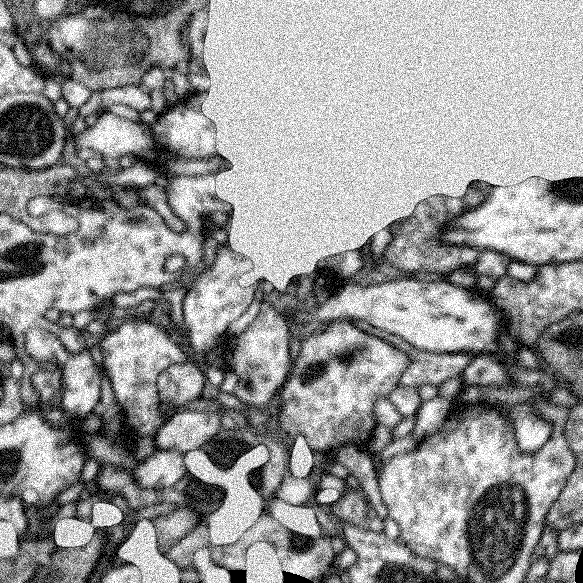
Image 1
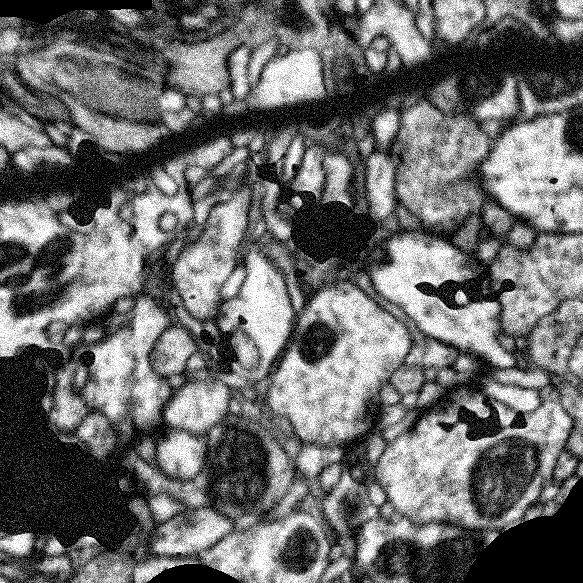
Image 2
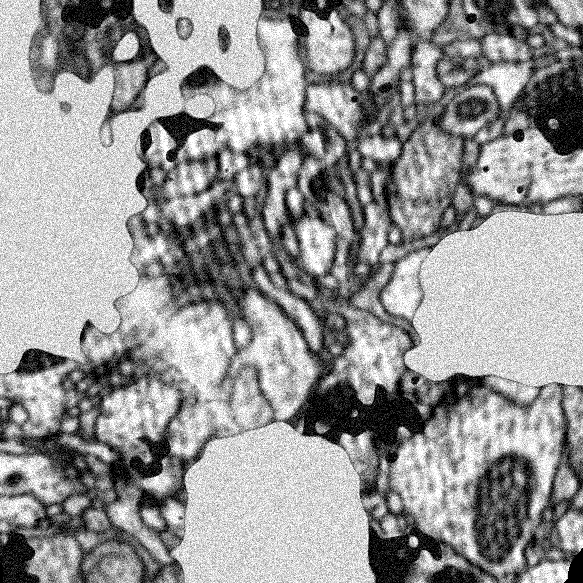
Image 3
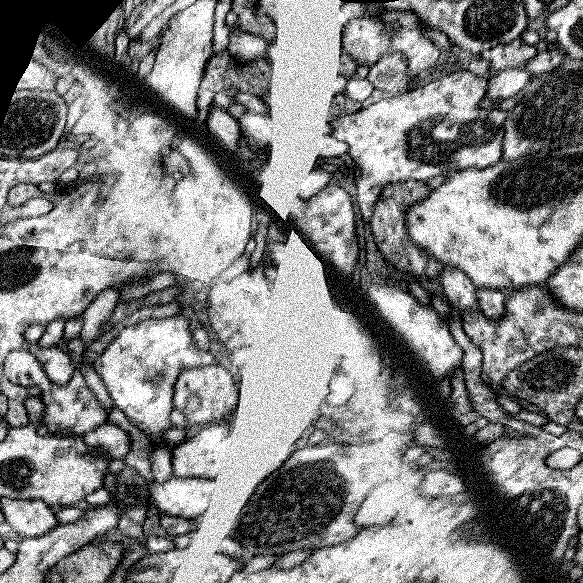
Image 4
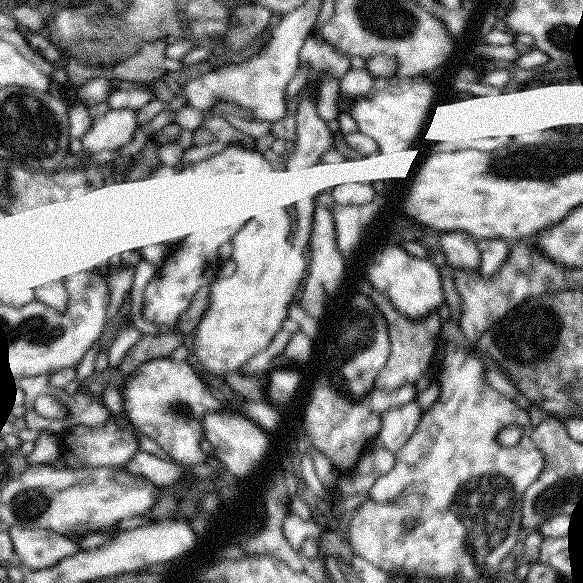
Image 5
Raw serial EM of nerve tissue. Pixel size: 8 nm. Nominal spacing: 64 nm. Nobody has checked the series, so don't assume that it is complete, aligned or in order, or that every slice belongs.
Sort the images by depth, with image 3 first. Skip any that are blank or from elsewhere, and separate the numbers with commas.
3, 2, 1, 4, 5

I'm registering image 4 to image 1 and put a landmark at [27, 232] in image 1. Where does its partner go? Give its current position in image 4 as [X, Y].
[0, 219]

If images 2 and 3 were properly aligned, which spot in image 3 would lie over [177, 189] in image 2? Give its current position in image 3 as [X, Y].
[160, 230]

